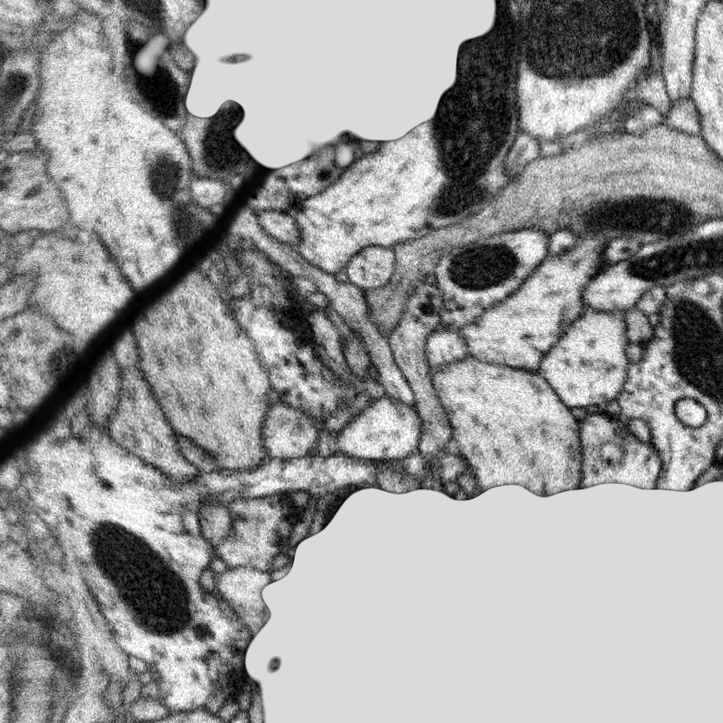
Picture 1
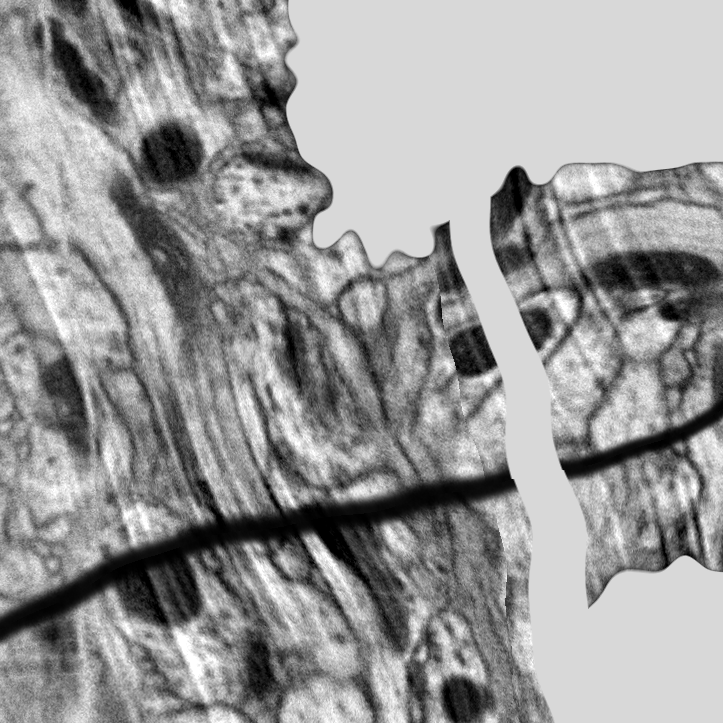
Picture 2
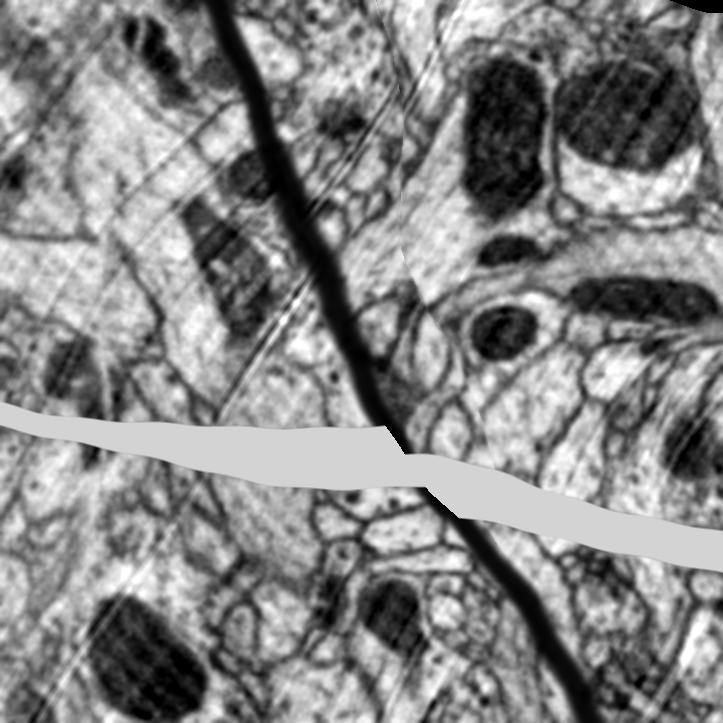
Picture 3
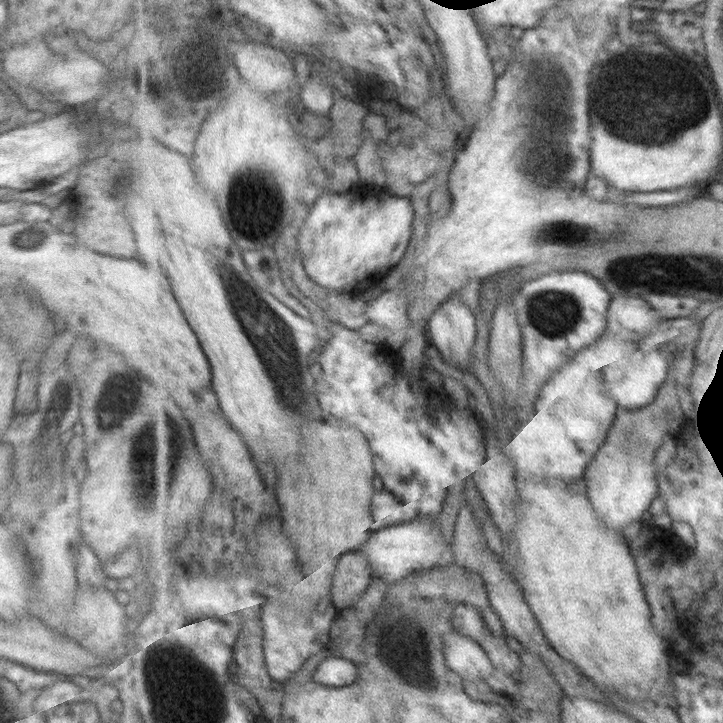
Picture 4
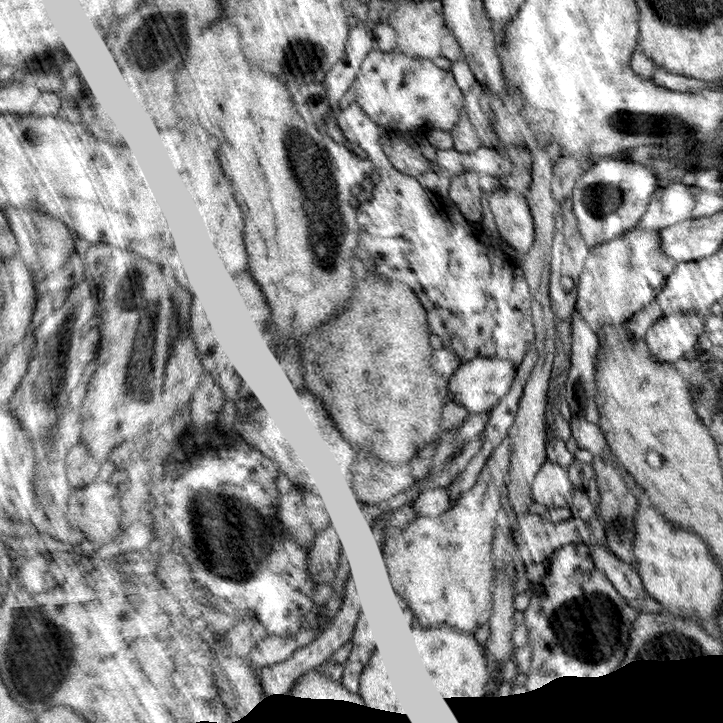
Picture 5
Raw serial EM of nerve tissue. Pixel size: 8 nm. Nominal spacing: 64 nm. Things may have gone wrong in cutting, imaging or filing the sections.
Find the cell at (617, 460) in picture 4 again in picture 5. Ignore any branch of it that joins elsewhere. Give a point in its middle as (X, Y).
(672, 335)

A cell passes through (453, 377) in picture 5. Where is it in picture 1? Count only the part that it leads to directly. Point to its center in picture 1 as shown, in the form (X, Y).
(388, 430)

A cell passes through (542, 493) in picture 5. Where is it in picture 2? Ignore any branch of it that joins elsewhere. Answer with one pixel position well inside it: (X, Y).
(396, 534)

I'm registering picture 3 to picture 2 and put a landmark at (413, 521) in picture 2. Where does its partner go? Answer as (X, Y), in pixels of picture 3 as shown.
(464, 595)

